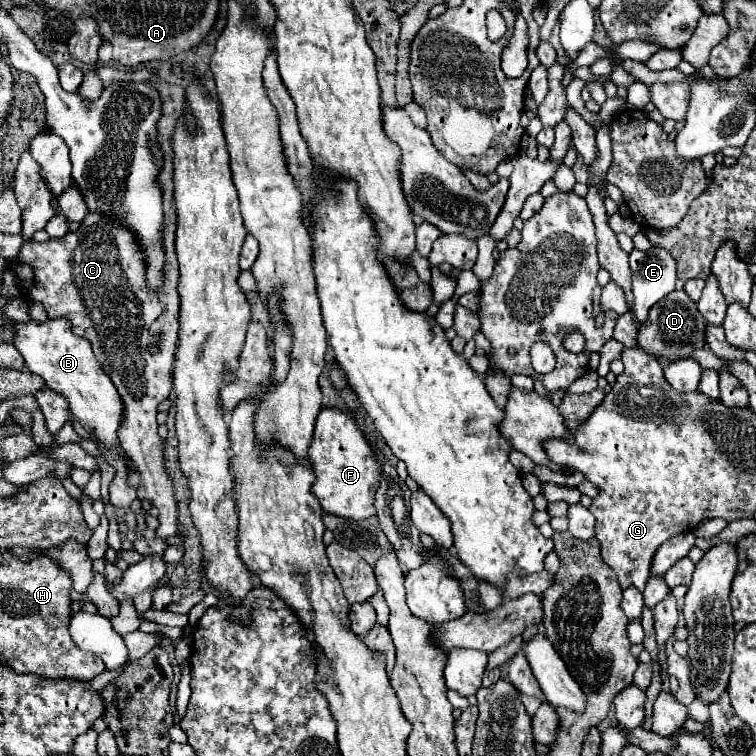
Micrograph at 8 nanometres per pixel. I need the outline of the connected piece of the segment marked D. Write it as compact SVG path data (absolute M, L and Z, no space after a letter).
M672 291L664 299L660 299L648 313L648 319L638 325L638 341L642 349L654 357L664 357L668 361L676 361L688 357L692 347L704 347L704 319L692 299L684 295L684 291Z

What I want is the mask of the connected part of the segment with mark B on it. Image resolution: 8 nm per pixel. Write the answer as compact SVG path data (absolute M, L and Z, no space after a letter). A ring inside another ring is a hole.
M66 317L46 319L40 323L30 319L24 323L16 323L14 327L16 349L24 357L30 373L42 377L46 385L56 393L62 393L70 401L72 415L82 421L82 425L92 431L108 449L114 449L124 457L116 437L116 429L122 419L122 399L110 377L104 373L102 365L96 361L88 339L74 335L72 323Z

